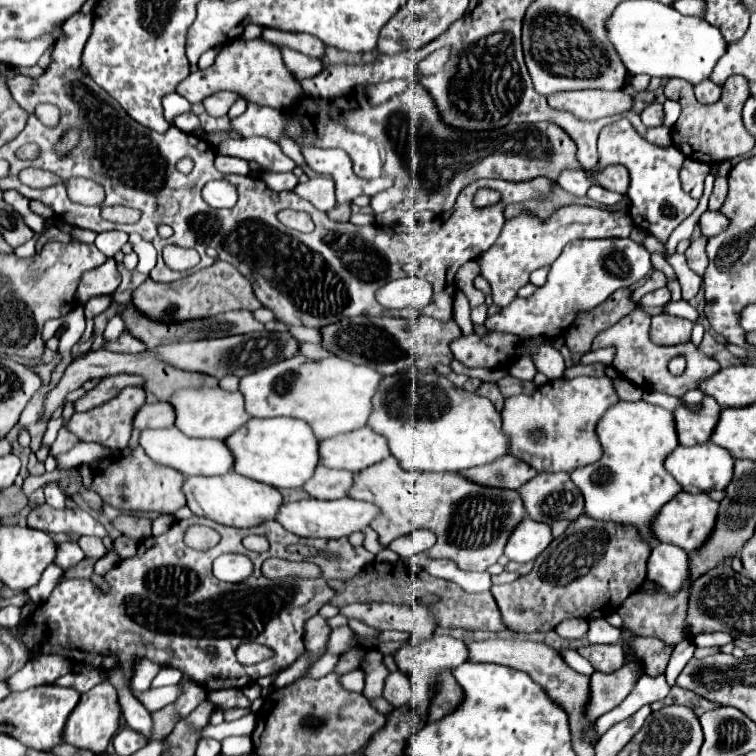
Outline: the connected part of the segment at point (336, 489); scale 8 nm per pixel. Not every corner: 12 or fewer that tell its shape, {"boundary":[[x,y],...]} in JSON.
{"boundary":[[319,466],[303,484],[311,498],[349,494],[353,472]]}

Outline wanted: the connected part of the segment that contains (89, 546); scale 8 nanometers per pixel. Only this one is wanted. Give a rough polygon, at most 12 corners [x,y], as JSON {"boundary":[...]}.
{"boundary":[[81,536],[79,546],[85,556],[101,558],[105,546],[95,536]]}

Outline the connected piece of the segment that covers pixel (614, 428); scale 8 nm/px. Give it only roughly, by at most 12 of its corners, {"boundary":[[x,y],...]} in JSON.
{"boundary":[[621,400],[601,460],[569,472],[597,520],[637,526],[681,492],[663,468],[673,414]]}

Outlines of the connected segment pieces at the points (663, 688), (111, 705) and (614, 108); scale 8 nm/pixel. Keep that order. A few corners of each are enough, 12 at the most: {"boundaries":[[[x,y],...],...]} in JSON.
{"boundaries":[[[641,676],[617,708],[595,722],[597,742],[641,706],[669,694],[665,676]],[[109,682],[81,694],[65,742],[103,754],[121,706]],[[573,90],[549,96],[551,108],[581,120],[621,114],[633,100],[621,90]]]}

